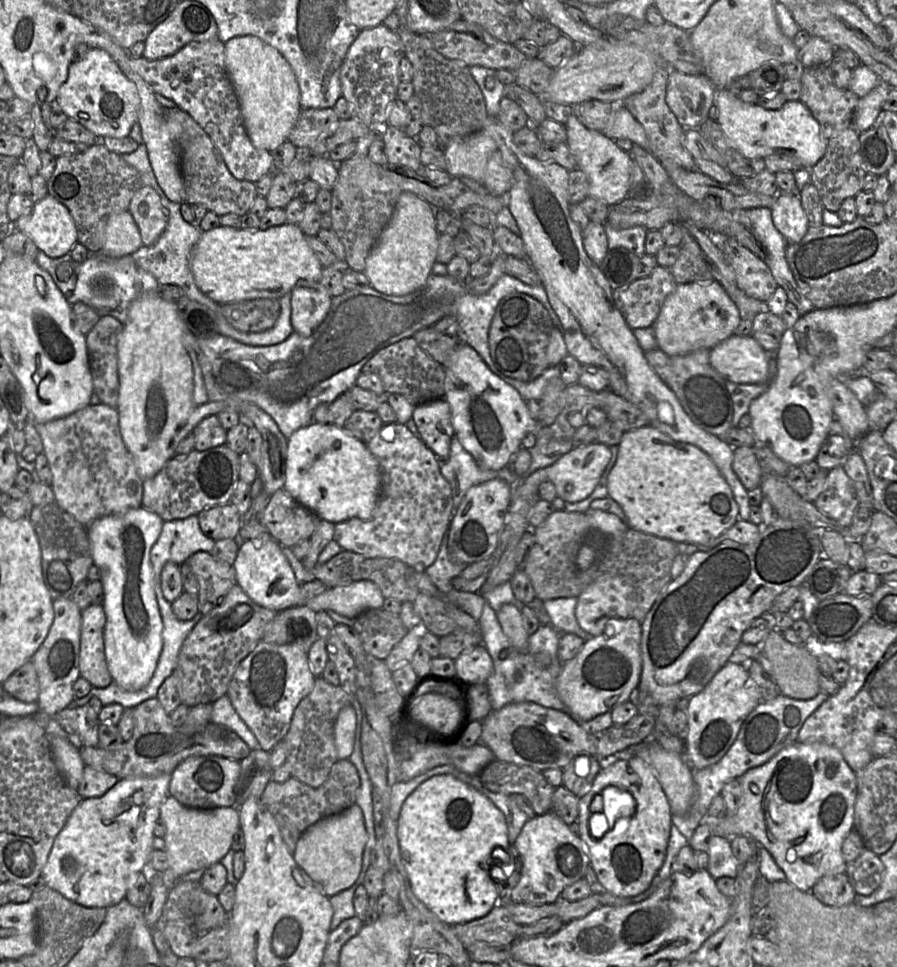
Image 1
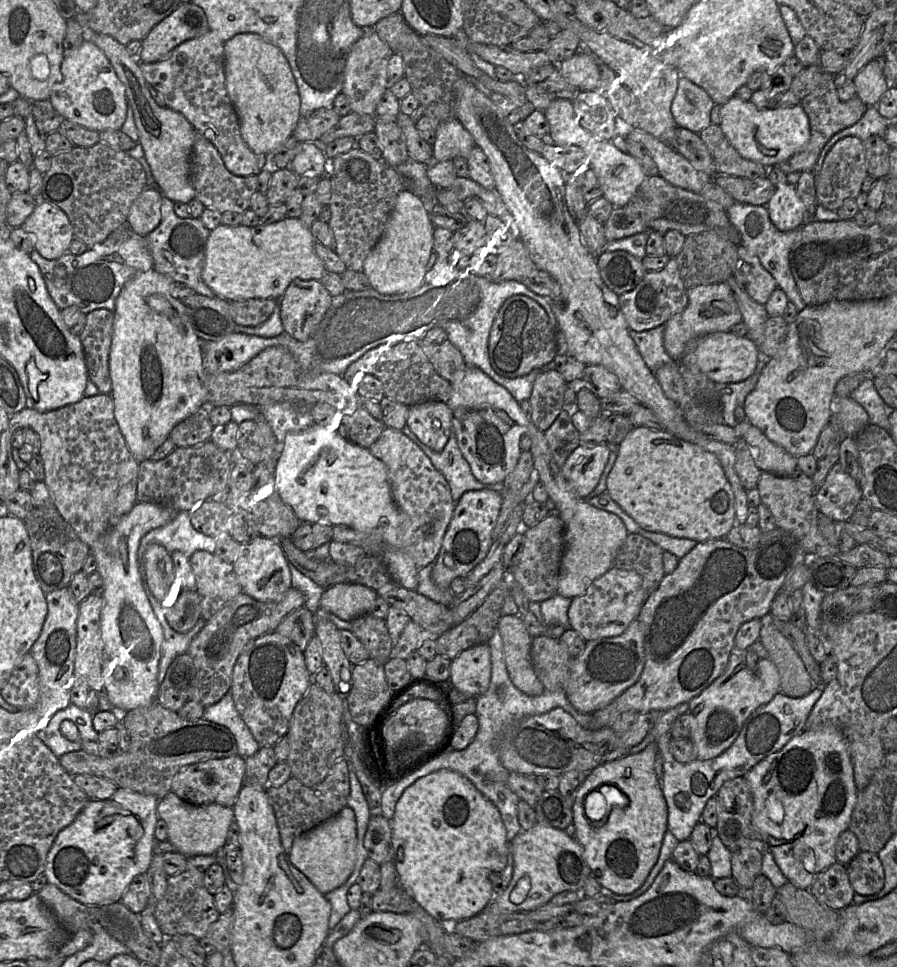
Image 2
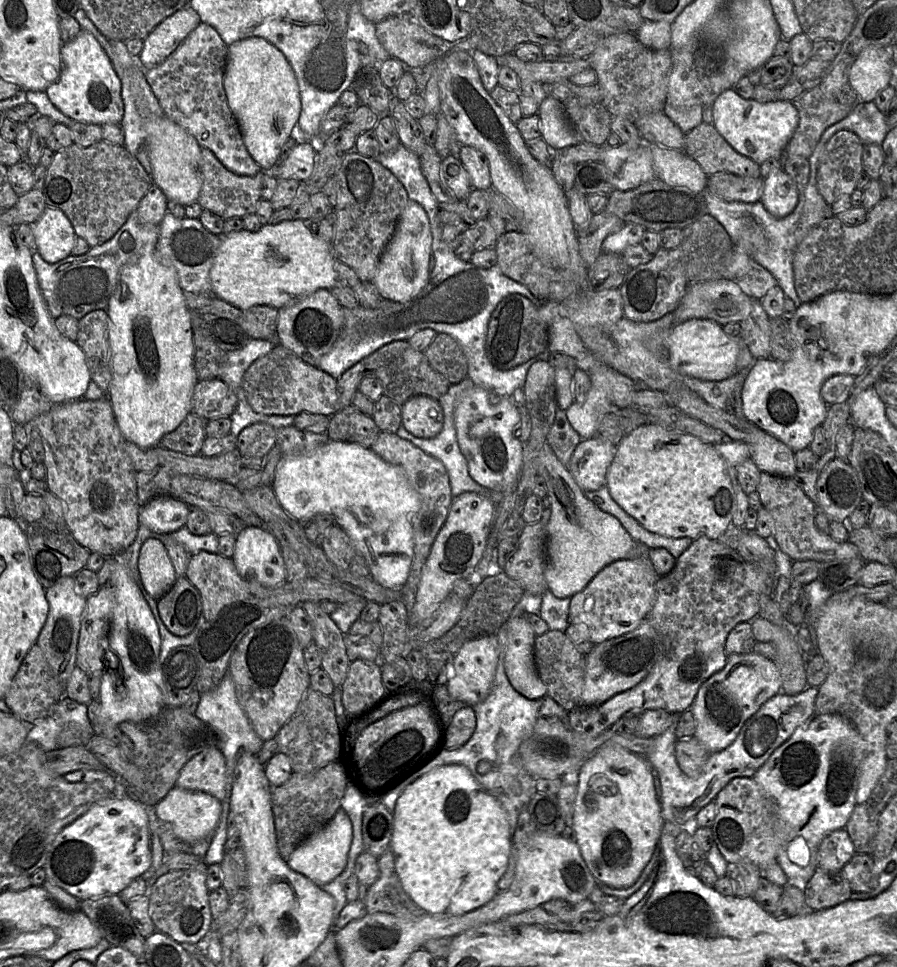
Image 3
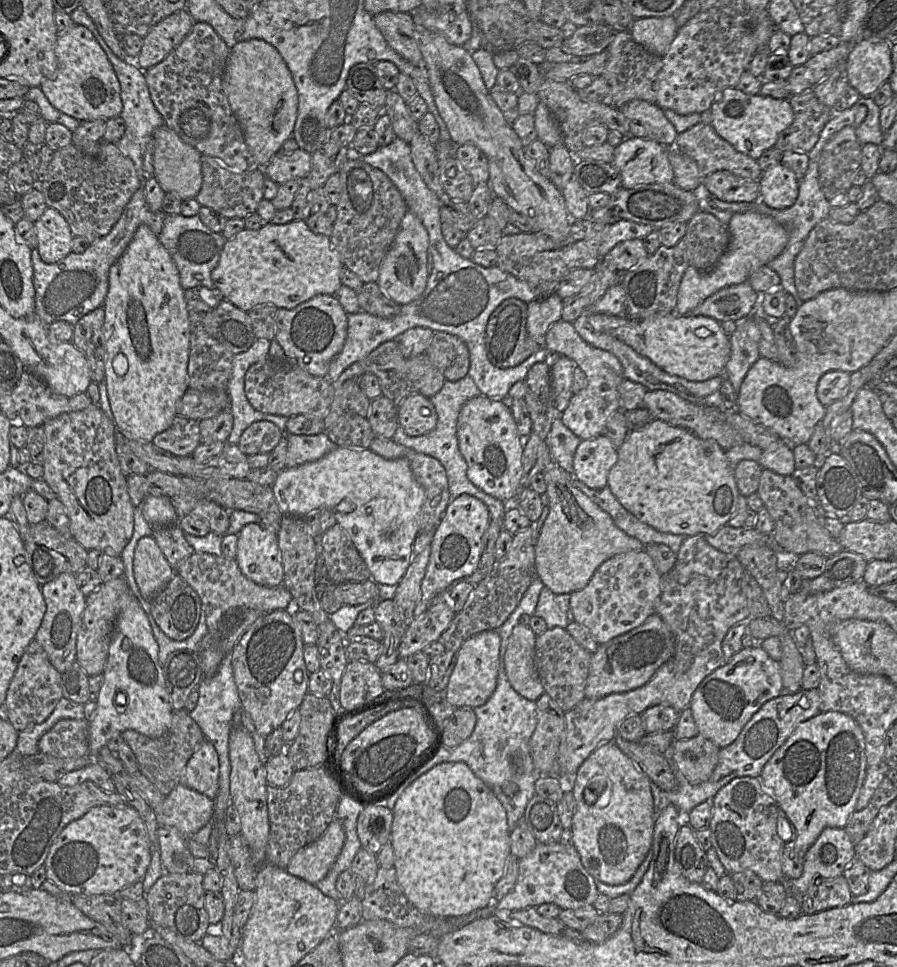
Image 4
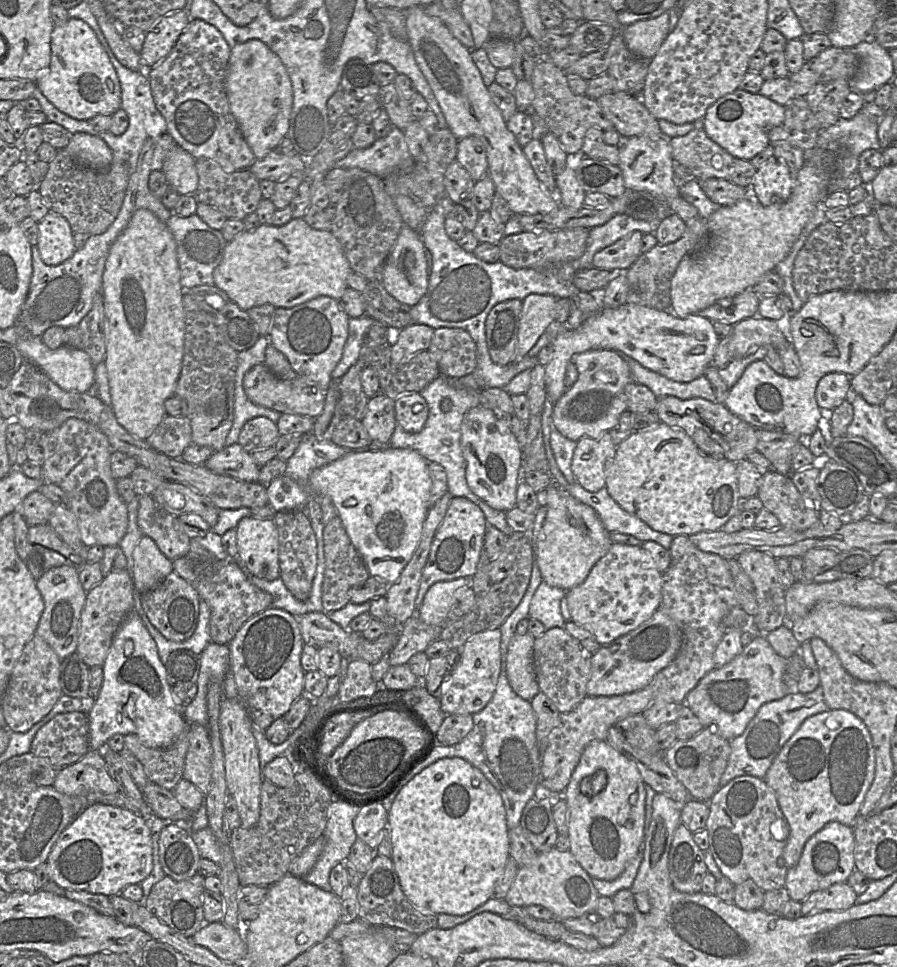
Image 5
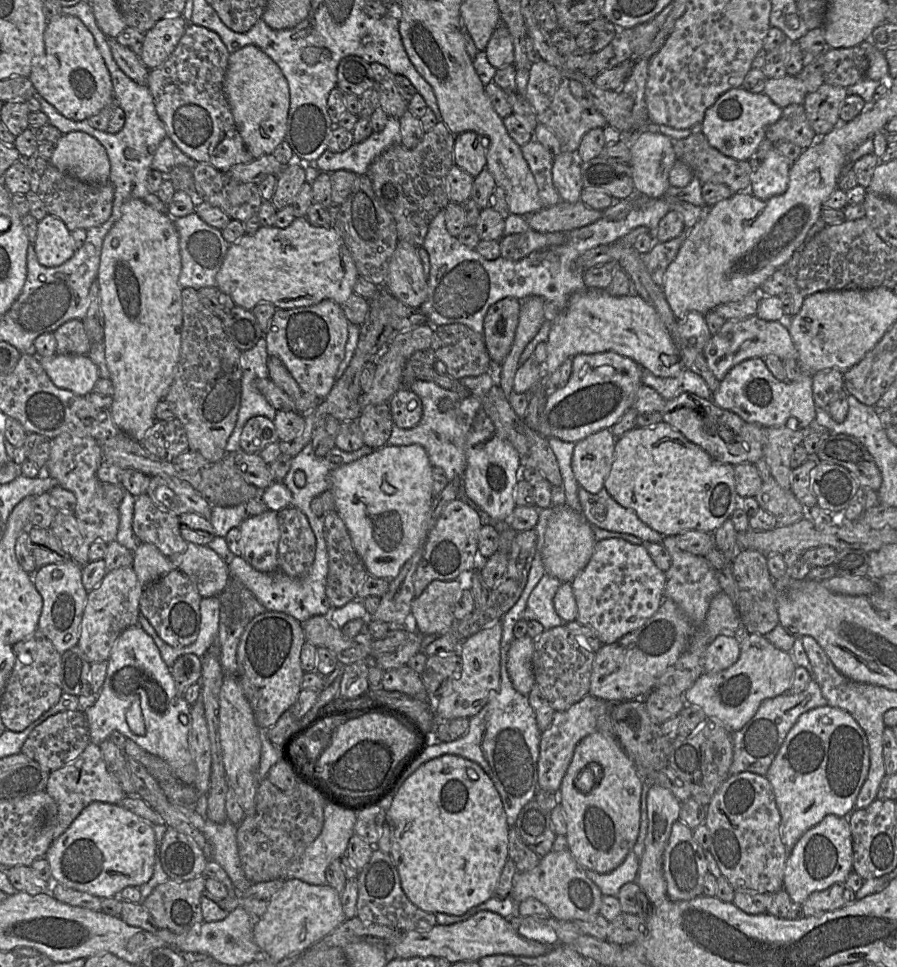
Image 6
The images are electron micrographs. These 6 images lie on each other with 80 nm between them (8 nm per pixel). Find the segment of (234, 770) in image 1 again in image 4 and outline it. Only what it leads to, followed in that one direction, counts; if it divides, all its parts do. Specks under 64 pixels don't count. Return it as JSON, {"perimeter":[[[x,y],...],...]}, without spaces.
{"perimeter":[[[204,739],[187,762],[179,784],[215,799],[219,788],[219,771],[216,748]]]}

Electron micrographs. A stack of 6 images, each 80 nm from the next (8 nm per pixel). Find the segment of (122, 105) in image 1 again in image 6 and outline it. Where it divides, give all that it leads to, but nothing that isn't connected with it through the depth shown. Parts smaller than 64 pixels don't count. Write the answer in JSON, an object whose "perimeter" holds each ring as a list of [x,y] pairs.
{"perimeter":[[[76,16],[49,19],[44,31],[45,56],[32,60],[29,79],[60,114],[73,121],[87,120],[114,103],[114,89],[105,61],[88,28]]]}

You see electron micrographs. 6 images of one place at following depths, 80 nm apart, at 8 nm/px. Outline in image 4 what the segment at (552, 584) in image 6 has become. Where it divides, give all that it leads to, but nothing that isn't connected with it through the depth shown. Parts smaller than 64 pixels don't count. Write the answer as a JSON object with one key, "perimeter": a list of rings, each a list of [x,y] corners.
{"perimeter":[[[544,586],[534,615],[544,619],[548,629],[560,627],[566,630],[569,622],[572,622],[570,594],[555,594]]]}

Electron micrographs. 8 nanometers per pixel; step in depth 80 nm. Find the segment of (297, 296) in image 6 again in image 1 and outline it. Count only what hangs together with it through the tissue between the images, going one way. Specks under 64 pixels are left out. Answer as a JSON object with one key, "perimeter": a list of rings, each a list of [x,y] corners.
{"perimeter":[[[285,223],[266,230],[220,225],[203,231],[192,250],[191,269],[200,290],[217,304],[253,299],[280,299],[297,281],[319,282],[323,266],[297,224]]]}

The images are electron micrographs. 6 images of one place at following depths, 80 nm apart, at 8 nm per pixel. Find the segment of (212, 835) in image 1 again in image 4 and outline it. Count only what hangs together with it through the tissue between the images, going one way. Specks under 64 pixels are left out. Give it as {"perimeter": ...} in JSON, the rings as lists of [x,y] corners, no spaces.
{"perimeter":[[[184,784],[176,785],[165,797],[163,804],[160,805],[160,812],[156,812],[158,829],[159,825],[175,827],[187,839],[209,824],[213,819],[213,815],[214,799],[210,799]]]}

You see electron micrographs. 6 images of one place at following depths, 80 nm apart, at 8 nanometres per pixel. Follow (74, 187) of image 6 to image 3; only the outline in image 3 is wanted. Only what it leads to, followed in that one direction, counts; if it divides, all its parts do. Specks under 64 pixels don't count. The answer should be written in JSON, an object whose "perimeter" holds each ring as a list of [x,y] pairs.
{"perimeter":[[[105,140],[81,147],[75,143],[54,153],[48,166],[42,192],[47,206],[63,211],[70,220],[77,237],[87,241],[90,247],[101,245],[112,238],[136,210],[140,200],[152,184],[144,167],[123,145]]]}

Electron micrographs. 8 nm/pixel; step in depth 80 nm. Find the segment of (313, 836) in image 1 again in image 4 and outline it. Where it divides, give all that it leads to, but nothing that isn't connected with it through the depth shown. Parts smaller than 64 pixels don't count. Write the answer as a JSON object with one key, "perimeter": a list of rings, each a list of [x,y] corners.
{"perimeter":[[[333,819],[323,835],[301,848],[290,860],[286,870],[310,884],[316,884],[328,874],[345,843],[345,831],[338,819]]]}

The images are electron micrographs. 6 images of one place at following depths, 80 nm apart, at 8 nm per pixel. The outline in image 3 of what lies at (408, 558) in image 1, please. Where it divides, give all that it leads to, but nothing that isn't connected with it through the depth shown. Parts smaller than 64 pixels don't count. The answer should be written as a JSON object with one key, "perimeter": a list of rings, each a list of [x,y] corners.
{"perimeter":[[[380,431],[370,449],[386,462],[402,467],[410,485],[419,493],[421,507],[412,520],[414,559],[425,559],[426,561],[431,547],[447,519],[453,500],[446,468],[440,460],[425,453],[396,433]]]}

